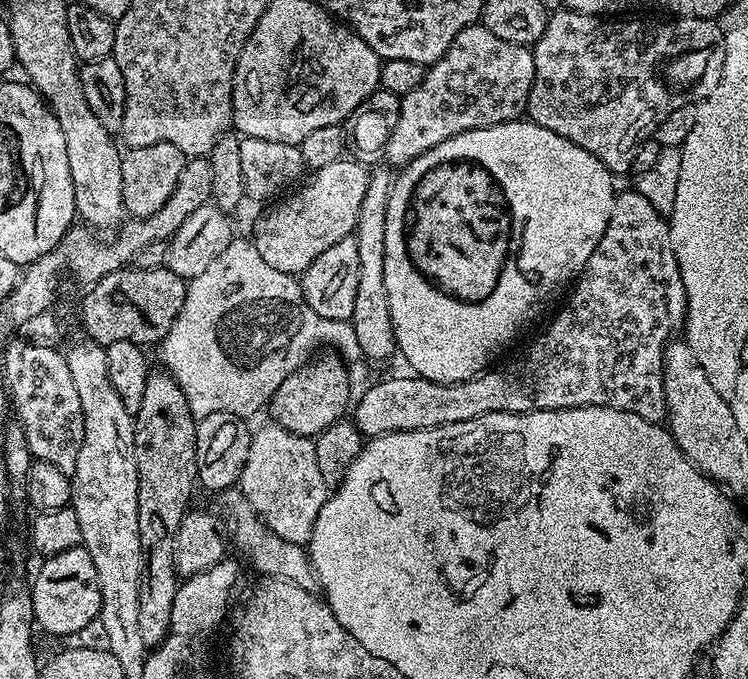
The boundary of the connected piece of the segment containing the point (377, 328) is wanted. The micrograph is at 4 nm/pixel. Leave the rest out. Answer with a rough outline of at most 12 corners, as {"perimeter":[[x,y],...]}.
{"perimeter":[[369,171],[354,233],[350,323],[360,356],[397,355],[386,294],[386,206],[394,179]]}

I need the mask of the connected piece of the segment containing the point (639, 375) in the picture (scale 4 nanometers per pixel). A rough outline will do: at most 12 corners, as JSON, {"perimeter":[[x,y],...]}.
{"perimeter":[[621,191],[572,301],[508,368],[380,380],[356,428],[668,415],[688,313],[669,221]]}

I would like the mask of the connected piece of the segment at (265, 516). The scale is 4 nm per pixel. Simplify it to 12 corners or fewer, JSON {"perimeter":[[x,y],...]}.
{"perimeter":[[256,428],[239,495],[307,545],[330,489],[315,439]]}

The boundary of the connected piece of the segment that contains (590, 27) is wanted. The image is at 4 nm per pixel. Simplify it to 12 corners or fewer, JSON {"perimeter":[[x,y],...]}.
{"perimeter":[[564,6],[527,119],[608,171],[717,84],[715,19]]}

